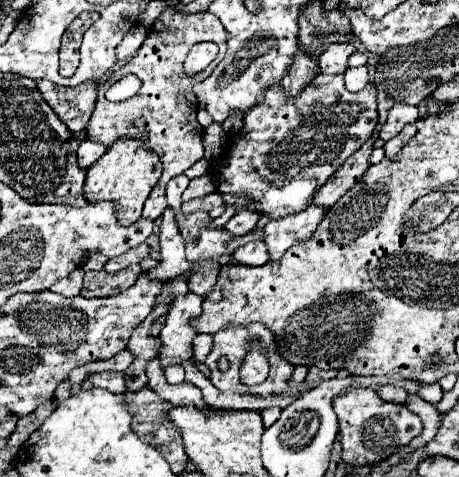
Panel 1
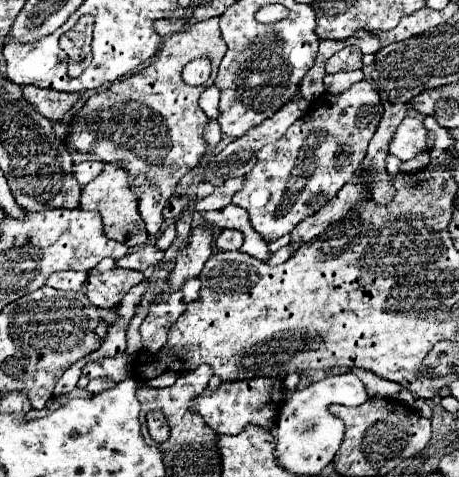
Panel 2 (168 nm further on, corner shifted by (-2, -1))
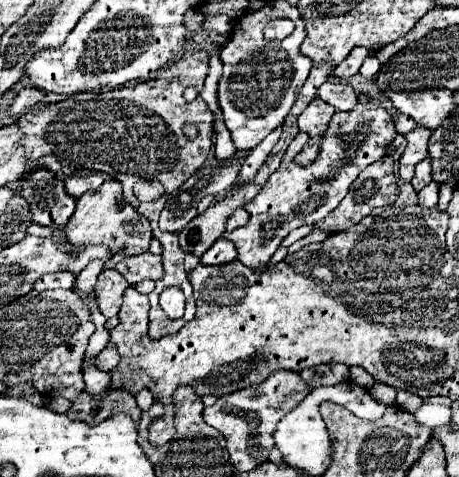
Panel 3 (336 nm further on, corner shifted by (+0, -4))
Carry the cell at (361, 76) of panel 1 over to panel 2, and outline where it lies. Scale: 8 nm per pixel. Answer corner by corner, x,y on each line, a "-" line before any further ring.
357,69
357,71
349,71
349,73
327,75
327,77
323,79
323,83
325,83
325,89
327,89
329,93
339,93
339,91
345,91
345,89
349,89
351,85
363,81
363,79
365,79
363,71

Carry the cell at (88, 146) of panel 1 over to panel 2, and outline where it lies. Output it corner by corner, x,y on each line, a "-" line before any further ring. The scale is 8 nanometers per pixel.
83,161
83,163
79,163
79,165
73,167
73,173
75,173
75,179
81,185
87,185
93,177
97,177
101,173
103,167
105,167
103,161

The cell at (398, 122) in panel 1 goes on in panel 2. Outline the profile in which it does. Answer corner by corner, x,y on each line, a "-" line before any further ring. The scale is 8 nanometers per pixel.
407,115
397,127
393,141
389,141
389,153
399,159
411,159
419,151
427,149
427,129
419,115

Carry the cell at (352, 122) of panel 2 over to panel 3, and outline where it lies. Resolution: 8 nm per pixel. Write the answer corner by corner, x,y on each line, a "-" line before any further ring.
359,94
359,102
353,112
337,112
333,116
329,130
321,138
319,158
307,168
293,164
293,156
297,156
299,150
307,144
307,134
299,132
289,144
281,166
269,176
261,192
245,204
245,210
249,212
249,222
243,228
223,234
223,238
235,244
237,260
249,266
253,272
265,272
281,240
293,228
319,222
329,212
333,212
349,192
351,182
355,182
361,170
385,156
387,144
391,144
395,136
397,132
389,112
381,108
377,100
367,100
363,94

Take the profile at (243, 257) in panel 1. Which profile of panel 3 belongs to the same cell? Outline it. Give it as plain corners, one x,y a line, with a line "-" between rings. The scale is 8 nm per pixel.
315,228
309,236
305,236
305,238
297,240
295,244
291,244
291,246
289,246
289,254
297,252
299,248
303,248
303,246
307,246
307,244
313,244
313,242
323,242
323,240
327,240
327,236
331,236
331,232
321,232
321,230
317,230
317,228

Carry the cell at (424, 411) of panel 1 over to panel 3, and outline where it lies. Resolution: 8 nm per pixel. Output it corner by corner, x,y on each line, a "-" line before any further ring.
375,382
373,384
373,388
369,390
369,394
375,398
375,400
379,400
379,402
383,402
383,404
389,404
389,406
393,406
395,404
395,388
387,388
385,384
381,384
381,382

